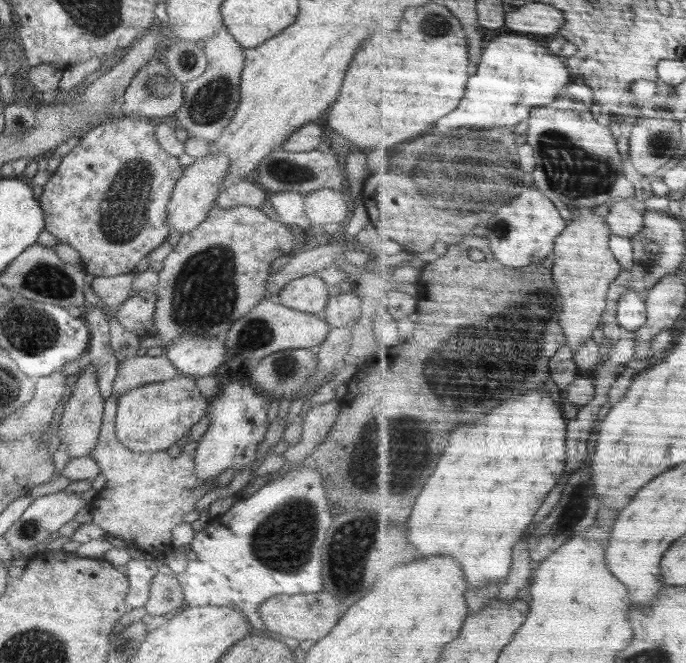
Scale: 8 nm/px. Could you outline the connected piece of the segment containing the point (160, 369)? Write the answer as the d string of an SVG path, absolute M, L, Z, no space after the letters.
M138 356L119 363L119 369L112 385L114 396L126 397L129 392L151 382L160 382L180 377L180 370L166 358L161 356Z

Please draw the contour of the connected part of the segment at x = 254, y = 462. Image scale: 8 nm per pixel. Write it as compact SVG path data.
M230 381L224 386L222 394L209 399L206 416L210 424L207 431L201 436L198 447L194 451L196 475L202 483L217 482L220 473L225 469L234 468L241 471L250 466L258 468L264 458L256 458L258 445L264 441L268 420L270 399L258 391L255 385L242 385L240 381Z

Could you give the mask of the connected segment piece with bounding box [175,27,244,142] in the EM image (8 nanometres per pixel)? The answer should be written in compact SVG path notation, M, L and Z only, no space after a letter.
M221 27L212 38L206 38L203 51L208 66L202 76L184 83L184 104L178 108L175 115L178 120L177 126L184 128L188 136L212 142L220 137L240 103L240 79L244 69L244 54L242 46L225 27Z

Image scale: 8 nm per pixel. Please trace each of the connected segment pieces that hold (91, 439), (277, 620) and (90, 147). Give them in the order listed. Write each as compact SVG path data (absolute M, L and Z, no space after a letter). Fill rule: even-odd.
M87 360L82 363L84 370L82 370L75 383L69 400L65 403L65 407L60 412L62 418L58 434L60 434L61 443L66 444L66 452L68 452L69 459L89 456L92 450L96 448L104 416L103 404L105 401L102 398L102 394L100 394L98 382L96 382L96 370Z
M315 592L299 595L274 595L262 602L259 608L260 618L272 632L280 633L286 638L318 640L333 630L338 616L336 598L328 592Z
M116 116L99 122L86 131L84 139L62 157L52 178L42 187L38 200L43 216L44 229L58 239L59 243L72 246L81 257L80 265L86 273L95 276L118 276L136 272L140 260L152 250L167 244L170 228L165 218L177 181L183 176L184 167L177 156L162 150L154 137L156 124L150 119L133 116ZM152 144L160 152L135 152L134 148Z

